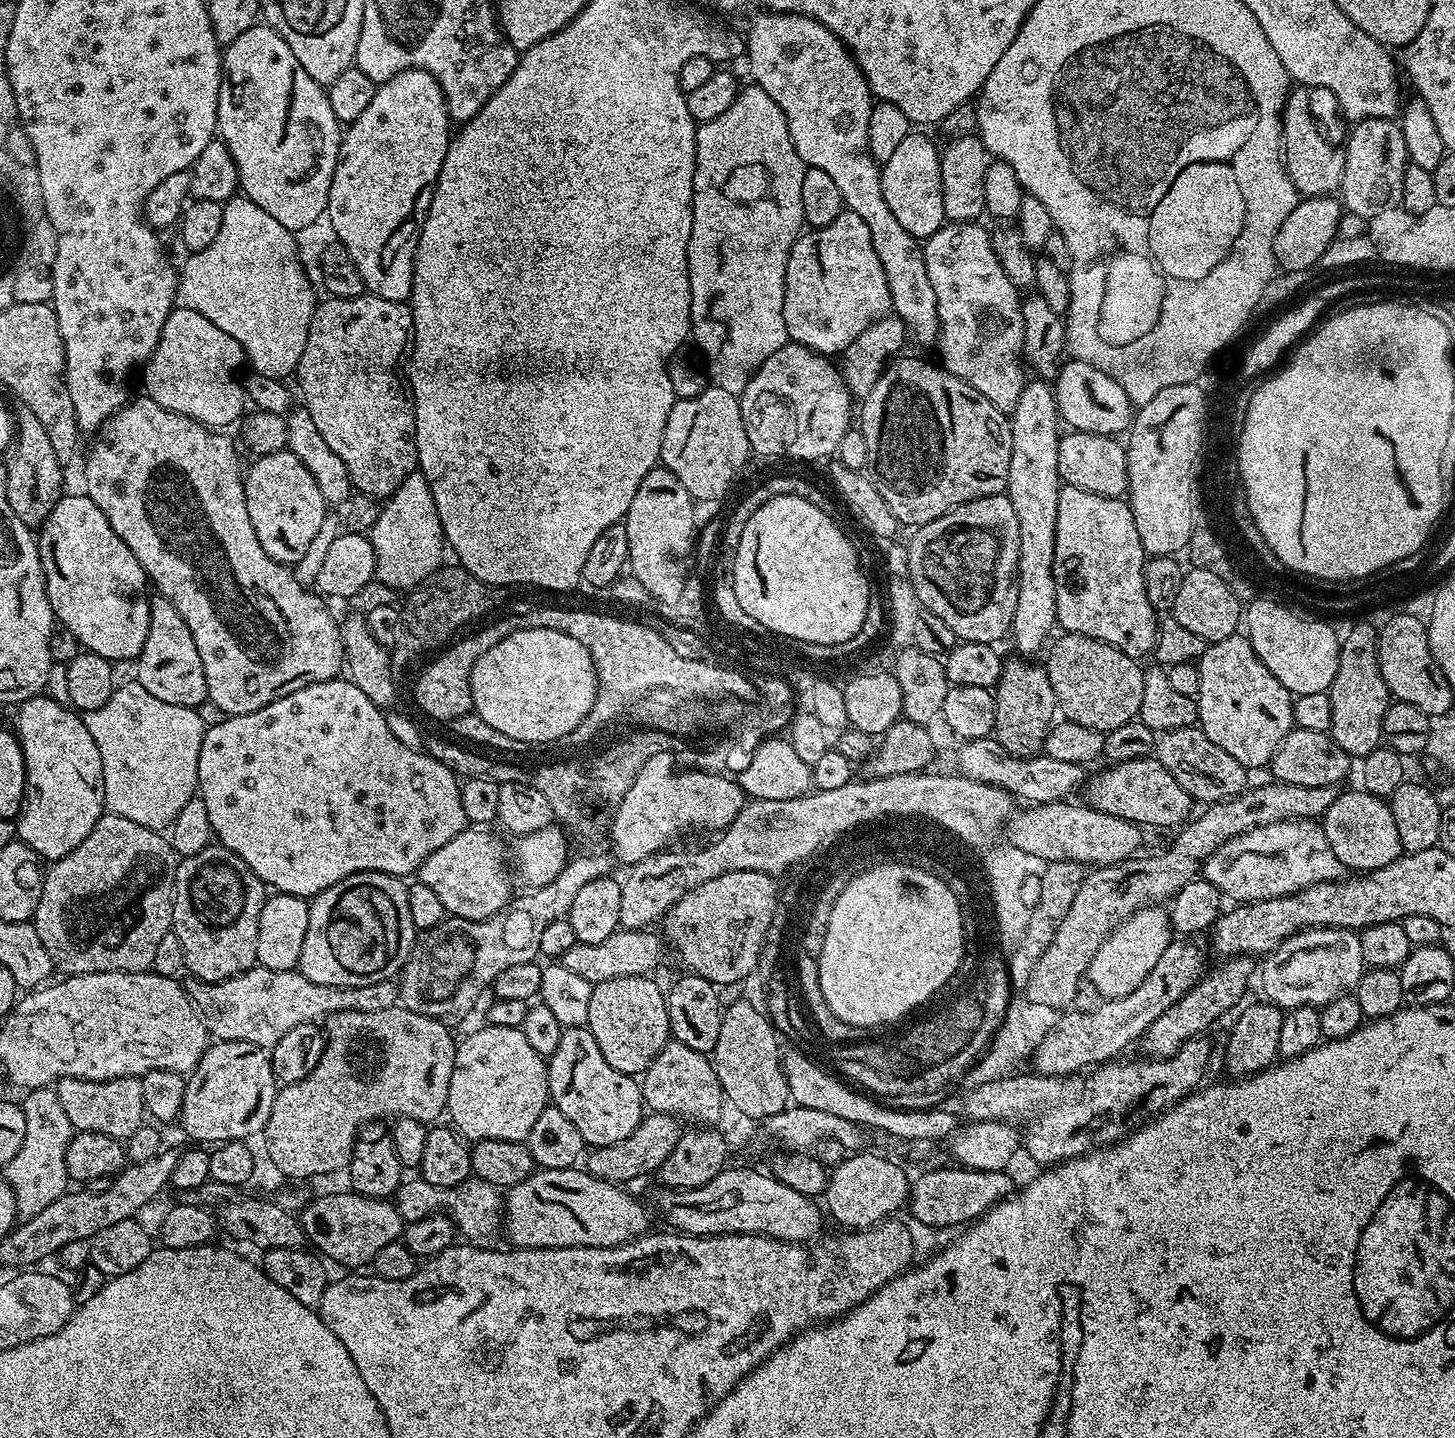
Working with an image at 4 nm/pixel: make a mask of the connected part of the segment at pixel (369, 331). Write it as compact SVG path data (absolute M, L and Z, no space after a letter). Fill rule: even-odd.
M365 294L354 298L324 298L319 301L310 318L310 330L306 334L306 350L302 350L302 358L298 362L294 373L294 381L300 387L302 407L308 411L310 418L314 418L314 426L318 426L318 431L322 433L322 439L326 441L326 446L346 462L346 470L349 478L352 479L353 489L357 493L364 493L375 498L387 498L402 486L402 482L410 473L417 471L418 461L416 458L416 411L412 401L411 391L406 383L405 360L406 353L410 348L412 338L412 310L405 301L387 300L381 296Z

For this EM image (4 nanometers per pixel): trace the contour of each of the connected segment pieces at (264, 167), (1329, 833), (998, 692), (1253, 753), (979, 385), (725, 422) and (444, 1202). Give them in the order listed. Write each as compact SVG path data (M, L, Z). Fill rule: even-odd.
M257 22L253 24L250 30L246 30L246 34L238 34L238 38L234 38L234 42L230 42L223 49L216 127L219 139L223 140L225 146L228 147L236 163L238 178L240 179L239 191L248 196L250 202L262 206L262 210L266 210L266 214L270 214L270 218L275 218L282 226L290 229L293 234L298 234L300 230L310 227L319 216L321 219L327 213L330 182L334 178L334 170L340 157L342 125L330 107L330 98L325 85L314 82L314 78L310 78L310 74L306 74L306 70L302 70L302 62L298 62L298 58L294 58L294 50L290 50L290 46L286 46L284 39L274 29L268 27L267 23Z
M1363 790L1341 791L1337 794L1334 802L1330 802L1330 810L1324 812L1322 827L1326 842L1330 842L1330 850L1334 850L1334 858L1338 858L1345 869L1352 868L1348 870L1356 874L1390 866L1390 862L1394 862L1404 852L1394 823L1391 803Z
M1017 658L1018 660L1005 659L1004 669L996 682L994 695L996 698L996 726L994 739L1002 745L1007 752L1015 756L1035 756L1043 749L1044 740L1048 737L1048 730L1052 727L1058 716L1056 707L1056 695L1054 686L1050 686L1047 667L1040 668L1028 658Z
M1237 634L1222 638L1222 642L1208 644L1198 661L1200 689L1194 697L1198 713L1198 726L1226 754L1242 762L1242 766L1255 770L1271 765L1272 755L1278 750L1282 738L1294 727L1291 692L1262 666L1262 658L1254 654L1254 646L1247 635Z
M948 222L923 241L926 274L938 298L939 359L950 374L962 378L994 406L1011 413L1026 381L1022 363L1021 293L994 258L989 229L980 222Z
M709 386L702 390L694 398L677 400L670 410L670 418L666 418L666 430L662 434L662 450L660 451L660 464L669 468L686 486L693 501L716 500L732 484L732 479L744 468L744 463L750 457L748 439L746 438L746 426L742 426L742 410L737 396L726 390Z
M474 1175L453 1188L430 1186L430 1182L419 1178L405 1179L396 1189L394 1203L400 1212L400 1217L406 1222L424 1219L439 1212L447 1213L455 1224L455 1231L472 1242L487 1241L484 1240L487 1236L499 1233L502 1228L504 1196L501 1189L494 1187L490 1182L479 1180Z

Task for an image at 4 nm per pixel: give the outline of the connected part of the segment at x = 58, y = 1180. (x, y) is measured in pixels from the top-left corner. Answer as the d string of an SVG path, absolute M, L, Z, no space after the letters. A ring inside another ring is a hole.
M55 1087L33 1088L23 1093L22 1107L26 1114L26 1138L18 1146L18 1154L10 1158L6 1175L12 1185L16 1199L16 1215L21 1221L34 1218L41 1210L46 1210L54 1198L69 1191L70 1181L66 1170L66 1146L72 1140L74 1129L62 1102L58 1102Z

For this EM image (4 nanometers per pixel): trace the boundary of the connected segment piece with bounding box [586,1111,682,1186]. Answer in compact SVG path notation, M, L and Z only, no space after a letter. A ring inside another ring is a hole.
M649 1111L634 1130L634 1134L630 1134L630 1138L622 1138L622 1142L614 1142L614 1146L592 1148L586 1156L586 1170L594 1178L602 1178L621 1186L627 1185L627 1180L648 1176L651 1172L652 1175L659 1173L662 1162L666 1162L666 1154L674 1150L681 1131L682 1124L677 1117Z

